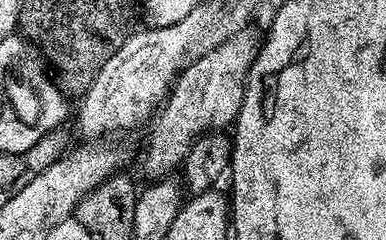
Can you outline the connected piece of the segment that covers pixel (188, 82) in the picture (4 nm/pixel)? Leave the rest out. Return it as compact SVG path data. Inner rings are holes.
M247 27L236 31L236 35L220 43L220 47L212 47L208 55L200 55L196 63L179 73L156 116L149 122L146 150L142 153L142 173L150 177L146 179L169 178L173 174L170 172L183 164L190 145L198 137L233 126L242 106L246 76L259 48L260 33L254 27Z

